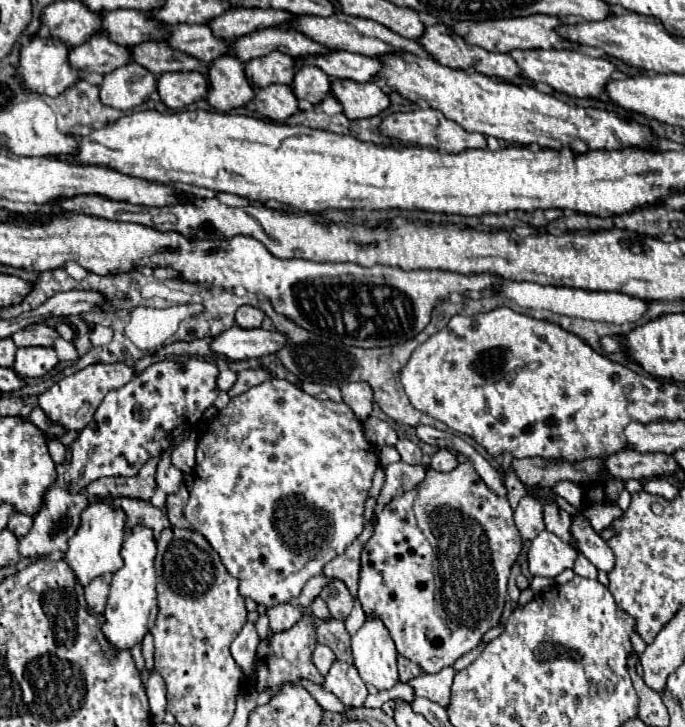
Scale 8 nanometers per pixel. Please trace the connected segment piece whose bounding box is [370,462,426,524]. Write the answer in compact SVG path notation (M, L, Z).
M396 462L396 464L390 464L384 468L384 486L376 498L376 506L374 506L374 514L372 514L372 524L376 522L376 514L380 514L380 510L396 496L416 488L422 480L424 480L424 474L426 474L426 468L424 466L410 466L410 464L404 464L404 462Z

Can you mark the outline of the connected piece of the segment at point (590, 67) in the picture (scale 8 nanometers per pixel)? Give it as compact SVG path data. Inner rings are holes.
M514 50L510 54L522 68L522 76L544 82L556 92L572 98L596 98L606 90L606 84L612 80L616 66L602 58L592 58L582 50Z

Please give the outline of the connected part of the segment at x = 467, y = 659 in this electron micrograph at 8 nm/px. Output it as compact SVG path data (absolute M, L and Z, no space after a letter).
M478 644L472 652L468 652L468 654L464 654L464 658L460 658L460 660L456 660L454 662L454 670L462 670L462 668L466 668L466 666L470 666L474 660L476 660L476 656L482 652L482 648L484 648L484 644Z

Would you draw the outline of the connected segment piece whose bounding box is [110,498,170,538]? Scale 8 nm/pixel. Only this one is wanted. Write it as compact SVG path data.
M116 498L116 500L110 500L114 506L122 508L128 516L128 522L126 522L126 528L134 528L138 524L142 526L148 526L154 530L154 538L160 536L160 532L164 528L170 526L170 520L162 514L162 510L150 506L148 502L144 500L134 500L134 498Z

